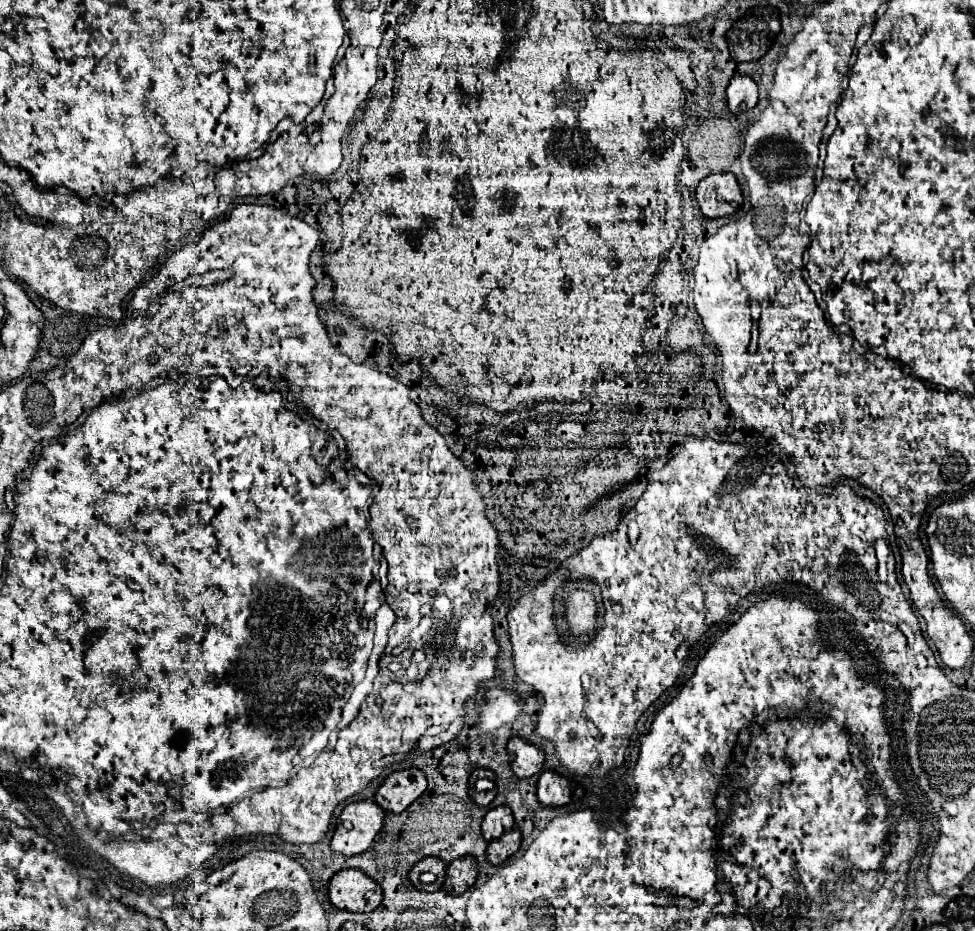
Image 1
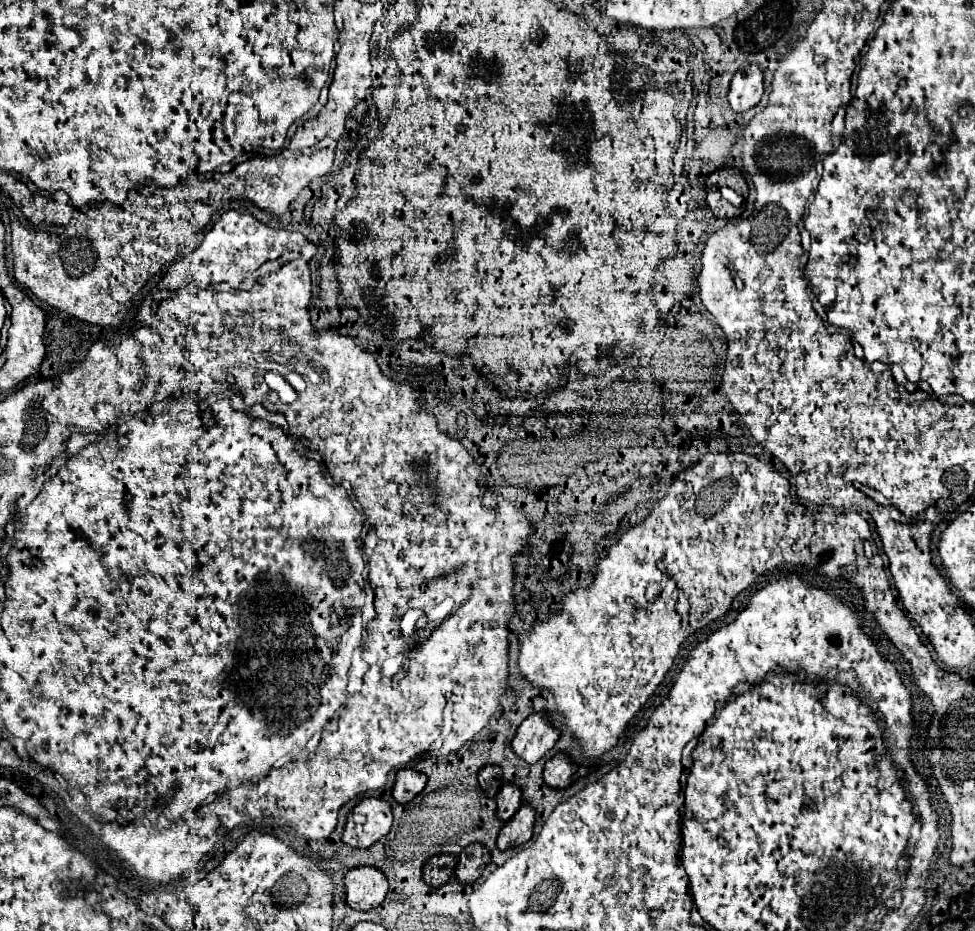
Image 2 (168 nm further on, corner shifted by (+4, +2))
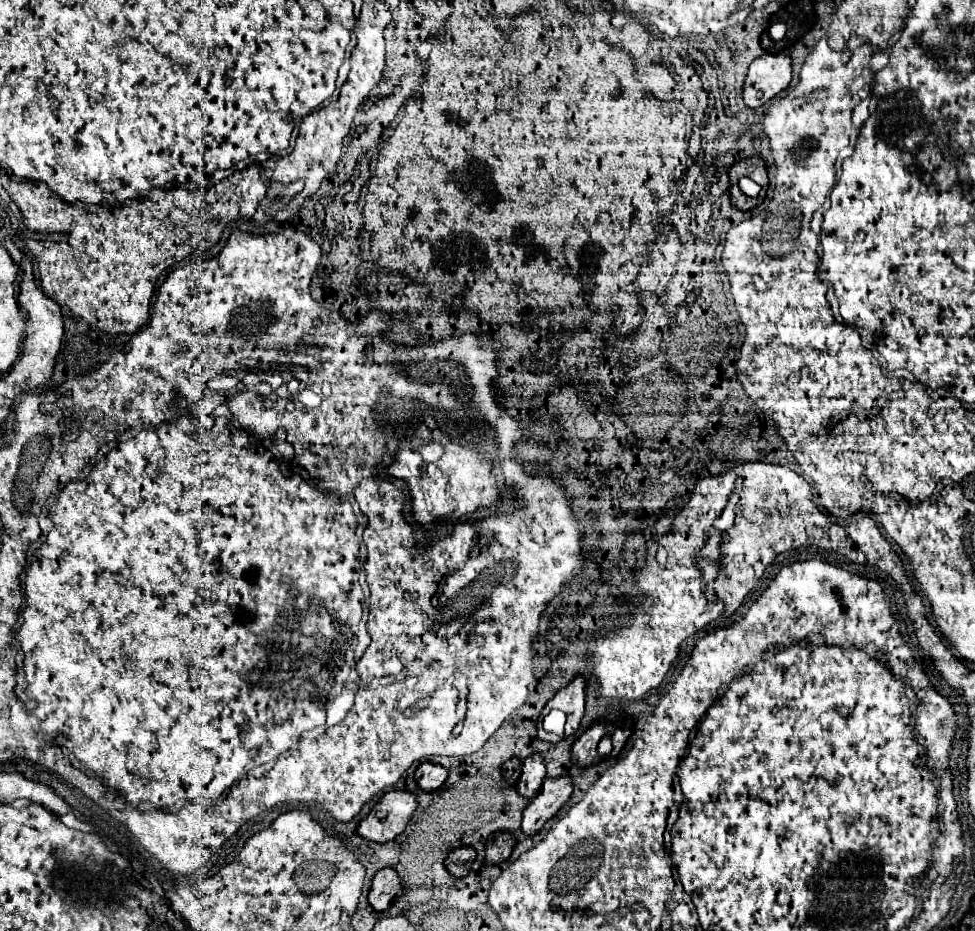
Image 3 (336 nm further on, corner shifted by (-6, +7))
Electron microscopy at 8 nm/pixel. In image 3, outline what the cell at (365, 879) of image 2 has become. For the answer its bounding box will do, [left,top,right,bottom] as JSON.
[368,867,402,911]

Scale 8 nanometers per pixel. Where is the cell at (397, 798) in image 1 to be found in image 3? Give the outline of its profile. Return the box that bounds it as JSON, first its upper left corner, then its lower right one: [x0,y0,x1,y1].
[414,763,448,791]

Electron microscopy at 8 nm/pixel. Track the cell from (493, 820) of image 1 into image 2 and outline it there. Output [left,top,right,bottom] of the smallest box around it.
[496,786,520,822]

